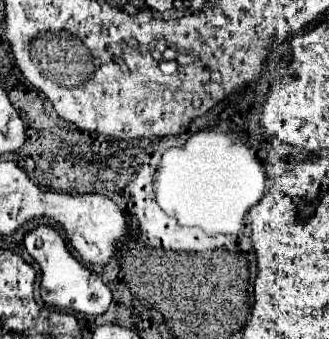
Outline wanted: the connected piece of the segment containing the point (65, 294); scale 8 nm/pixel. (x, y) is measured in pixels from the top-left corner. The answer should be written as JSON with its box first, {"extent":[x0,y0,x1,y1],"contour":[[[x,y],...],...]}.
{"extent":[24,226,112,316],"contour":[[[38,226],[30,234],[26,234],[24,246],[42,270],[42,300],[44,300],[44,304],[60,308],[60,310],[74,310],[74,312],[80,312],[86,316],[102,316],[108,310],[110,300],[112,300],[110,288],[102,282],[102,278],[96,272],[82,266],[70,254],[64,238],[56,230],[48,228],[48,226]]]}

